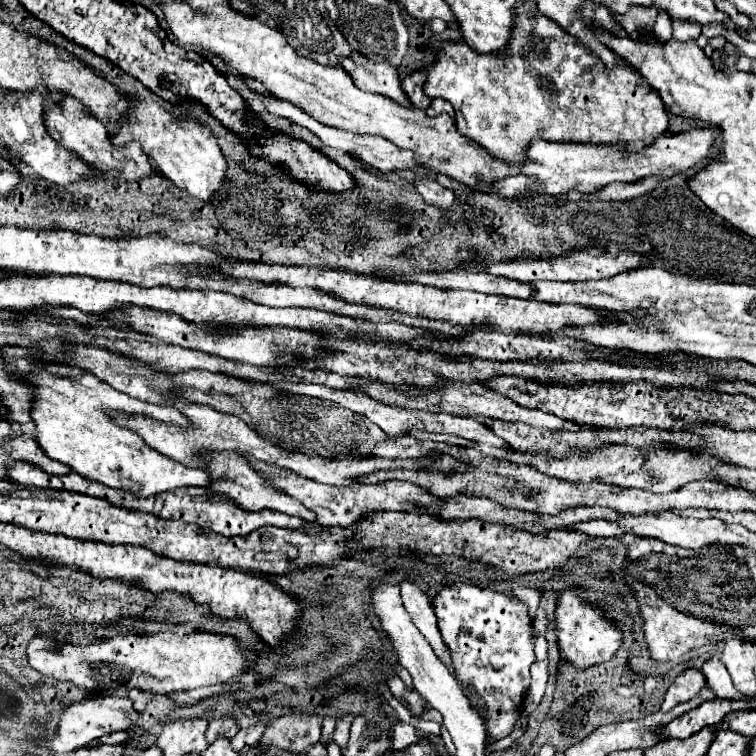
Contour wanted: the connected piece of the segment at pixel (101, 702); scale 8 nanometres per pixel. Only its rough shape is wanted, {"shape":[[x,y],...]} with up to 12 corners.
{"shape":[[96,697],[64,709],[48,747],[68,753],[114,731],[140,713],[128,697]]}

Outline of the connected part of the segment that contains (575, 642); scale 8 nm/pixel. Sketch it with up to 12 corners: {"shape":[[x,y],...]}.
{"shape":[[576,591],[554,613],[558,647],[580,669],[612,659],[622,633]]}

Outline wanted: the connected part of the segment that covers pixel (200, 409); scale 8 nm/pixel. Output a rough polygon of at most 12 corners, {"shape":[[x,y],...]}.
{"shape":[[176,401],[190,429],[120,417],[148,445],[204,469],[214,451],[242,451],[275,463],[279,451],[238,415]]}

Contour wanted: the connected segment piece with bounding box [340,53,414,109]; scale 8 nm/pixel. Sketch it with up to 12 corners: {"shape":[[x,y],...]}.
{"shape":[[356,53],[340,61],[360,89],[414,107],[398,71]]}

